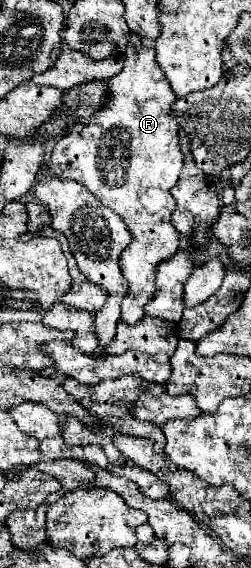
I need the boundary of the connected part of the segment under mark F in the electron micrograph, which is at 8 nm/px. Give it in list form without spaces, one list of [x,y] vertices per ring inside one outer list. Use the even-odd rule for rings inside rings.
[[[149,39],[149,61],[137,61],[137,59],[125,61],[123,71],[113,79],[109,79],[107,99],[103,101],[95,119],[83,125],[81,131],[71,131],[63,135],[63,139],[55,143],[51,153],[49,169],[59,179],[73,179],[89,187],[91,193],[101,199],[101,203],[105,203],[125,221],[125,225],[133,235],[131,245],[121,253],[119,259],[121,271],[129,281],[129,295],[123,297],[123,305],[121,305],[123,309],[121,321],[127,325],[137,323],[145,315],[143,307],[147,301],[151,301],[155,293],[157,265],[171,259],[179,249],[179,233],[171,225],[171,213],[175,209],[175,199],[171,195],[171,189],[179,181],[179,173],[183,167],[183,153],[179,147],[179,125],[173,117],[175,101],[177,97],[171,91],[167,77],[157,67],[155,41]]]

